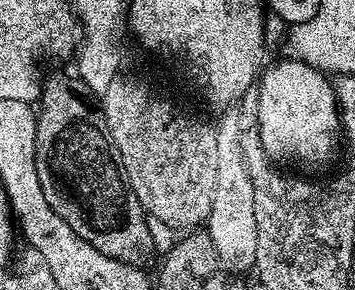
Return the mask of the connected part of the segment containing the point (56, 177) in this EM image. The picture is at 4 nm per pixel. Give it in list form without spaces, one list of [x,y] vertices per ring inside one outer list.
[[[51,74],[45,78],[37,99],[37,179],[53,212],[61,216],[81,240],[117,261],[143,264],[151,254],[149,218],[129,184],[121,152],[117,152],[117,144],[113,144],[113,132],[109,132],[109,124],[105,124],[102,109],[98,105],[91,106],[91,101],[92,93],[78,77]]]

